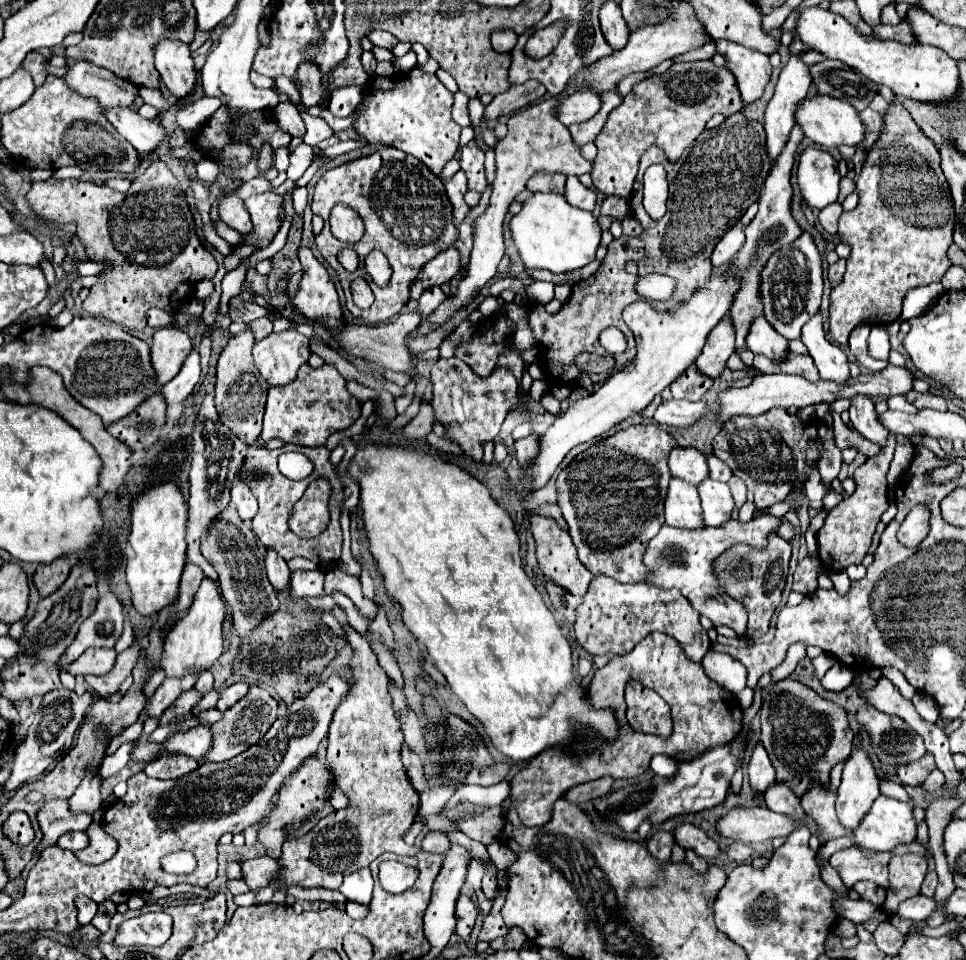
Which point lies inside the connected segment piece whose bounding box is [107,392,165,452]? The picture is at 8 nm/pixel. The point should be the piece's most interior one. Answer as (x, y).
(140, 429)

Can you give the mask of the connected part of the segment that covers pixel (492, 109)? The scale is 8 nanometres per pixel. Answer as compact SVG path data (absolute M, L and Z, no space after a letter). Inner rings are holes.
M527 80L525 84L511 86L507 92L493 98L489 106L485 106L485 118L487 120L499 120L501 116L509 116L511 112L517 112L525 106L531 106L539 98L545 96L545 88L537 80Z

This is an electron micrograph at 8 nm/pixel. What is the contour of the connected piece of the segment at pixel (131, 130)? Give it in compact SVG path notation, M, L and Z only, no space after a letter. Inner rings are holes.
M109 108L103 110L107 120L111 120L113 128L135 146L137 152L151 152L157 150L165 140L167 134L159 122L145 120L135 112L135 108Z

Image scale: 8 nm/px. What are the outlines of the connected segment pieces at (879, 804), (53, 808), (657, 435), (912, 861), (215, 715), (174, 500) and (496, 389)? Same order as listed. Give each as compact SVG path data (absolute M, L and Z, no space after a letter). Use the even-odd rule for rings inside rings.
M881 794L881 796L877 796L875 804L871 806L871 812L867 812L867 818L863 818L859 822L859 828L855 830L853 840L849 840L847 844L857 842L857 844L861 844L865 848L871 848L871 850L885 850L885 852L889 852L897 844L913 842L915 836L917 836L917 822L913 820L913 810L907 804L903 804L903 802Z
M51 800L51 802L45 802L37 814L37 820L39 820L39 826L43 830L43 840L37 844L35 848L35 856L39 852L43 852L47 846L53 846L57 844L59 836L67 834L67 832L79 832L79 830L85 830L89 824L91 824L91 816L85 816L85 814L77 814L73 816L69 812L69 802L67 800Z
M651 424L629 426L613 436L595 442L581 452L571 464L567 464L557 476L557 504L567 520L569 534L579 550L579 560L591 574L605 574L619 582L641 582L647 576L647 568L641 562L647 542L663 526L663 502L671 472L667 468L667 456L677 442L667 432L651 432Z
M921 854L893 856L889 862L889 886L883 908L897 910L899 902L917 896L927 874L927 860Z
M253 688L253 690L247 692L247 696L243 700L239 700L225 714L221 714L217 708L203 712L199 718L213 724L211 726L211 732L213 732L213 748L207 754L207 760L211 760L211 762L231 760L233 756L245 752L249 746L257 744L265 736L265 732L271 728L271 724L277 720L277 706L279 706L277 700L273 700L265 690Z
M163 482L155 488L147 488L147 492L139 492L139 496L133 496L129 544L135 556L127 562L127 584L133 592L133 604L139 614L151 616L175 600L185 566L187 520L187 500L177 482Z
M439 358L431 368L433 400L431 406L441 424L447 428L447 438L457 442L473 460L481 460L483 442L495 440L505 416L519 406L521 394L517 394L519 384L509 368L497 368L491 376L477 376L459 358Z

